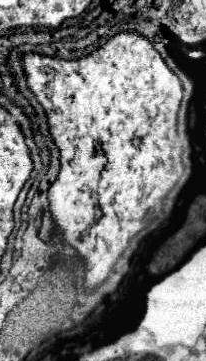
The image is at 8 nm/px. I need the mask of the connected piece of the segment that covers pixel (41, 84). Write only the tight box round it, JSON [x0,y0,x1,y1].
[23,32,185,290]

